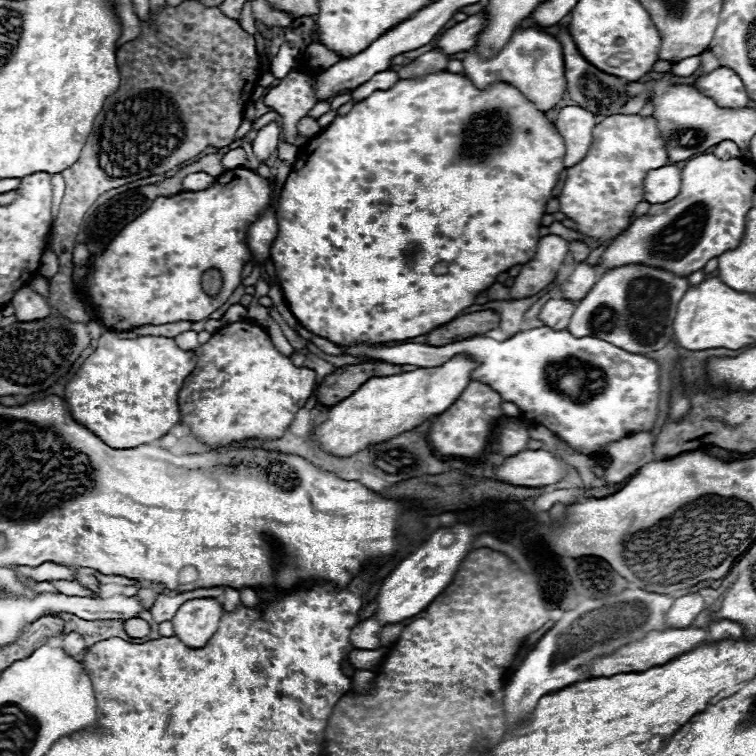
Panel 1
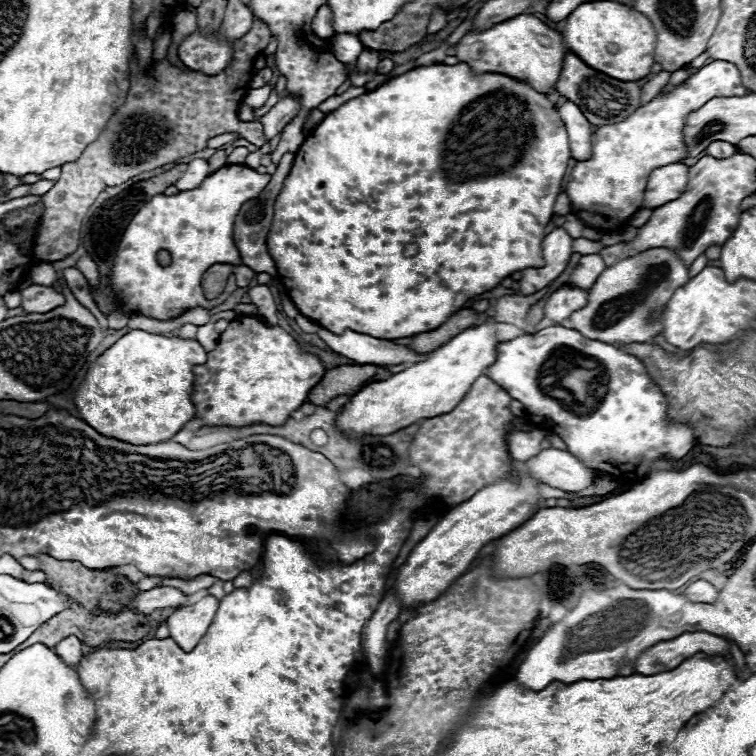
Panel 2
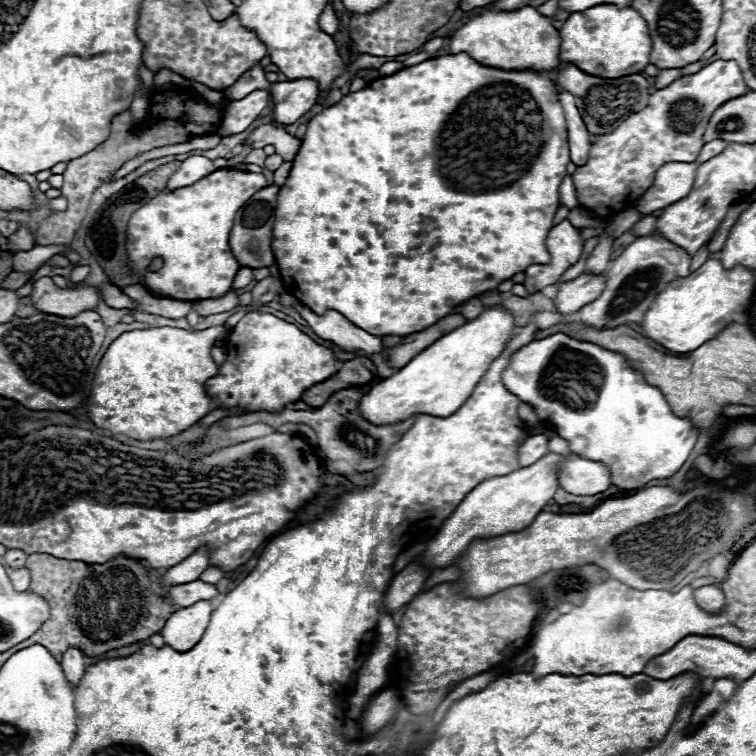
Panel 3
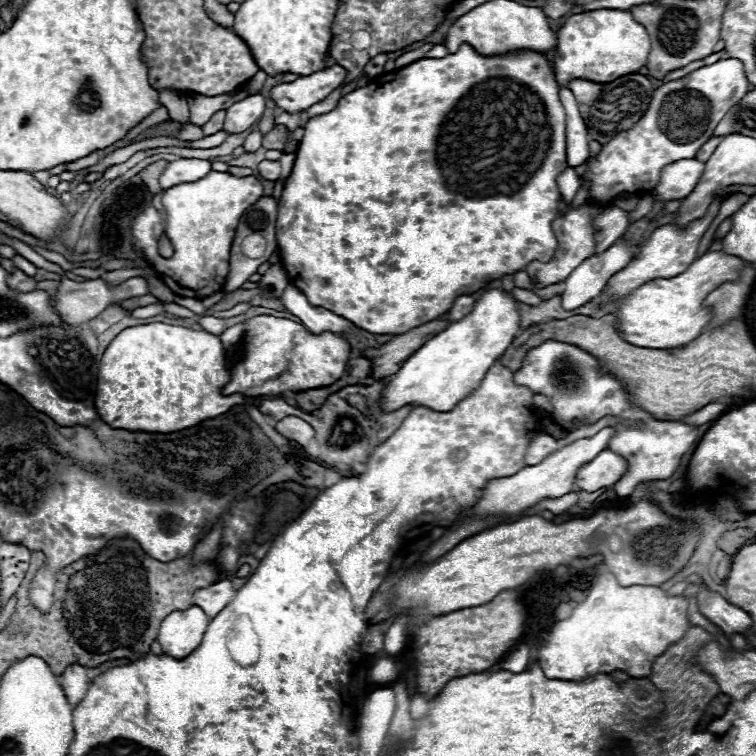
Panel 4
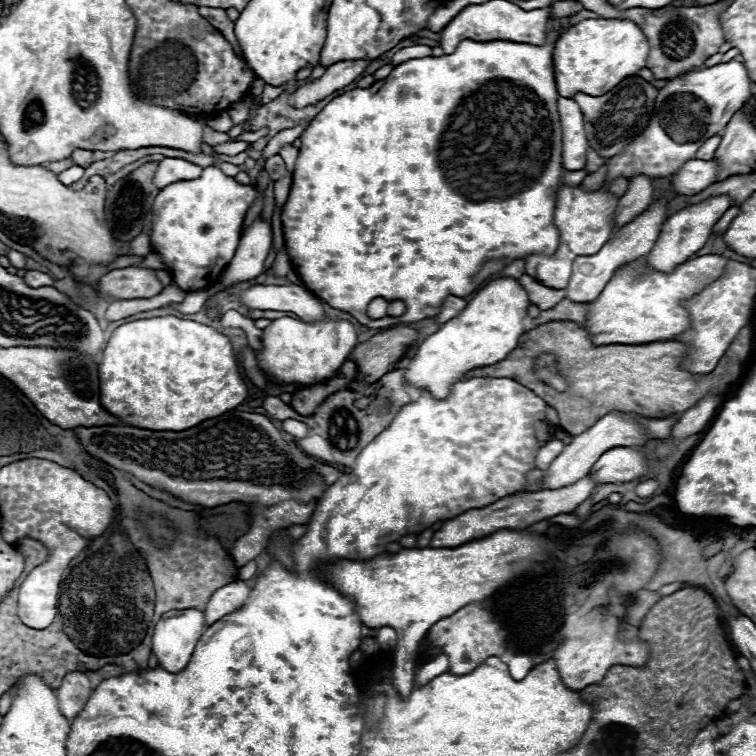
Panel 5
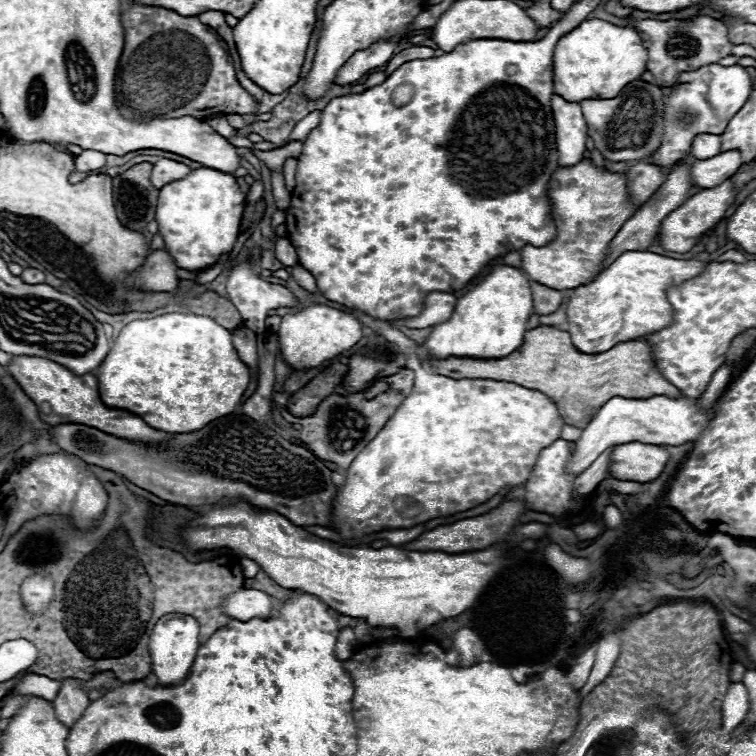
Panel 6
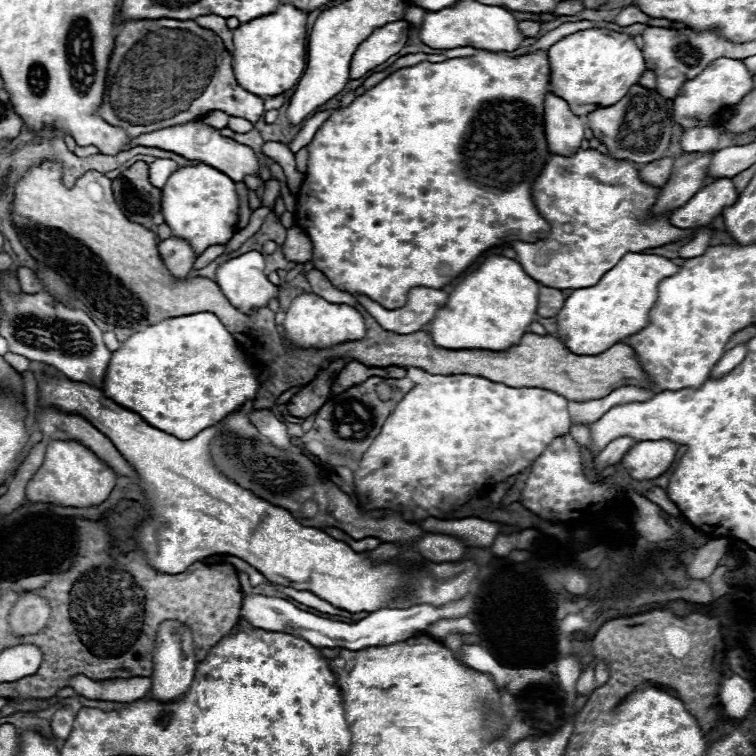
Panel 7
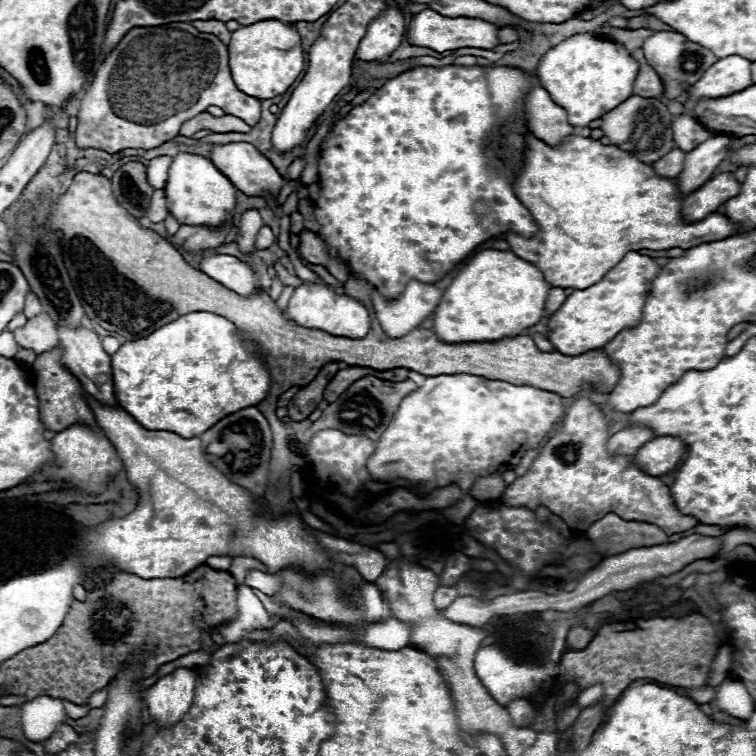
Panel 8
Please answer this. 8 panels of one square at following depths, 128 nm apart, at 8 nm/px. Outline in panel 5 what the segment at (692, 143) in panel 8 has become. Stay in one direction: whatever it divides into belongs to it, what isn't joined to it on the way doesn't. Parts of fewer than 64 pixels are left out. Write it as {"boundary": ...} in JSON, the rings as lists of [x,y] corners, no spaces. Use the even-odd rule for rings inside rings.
{"boundary":[[[720,136],[708,138],[708,140],[698,148],[696,158],[700,158],[700,160],[712,160],[712,158],[714,158],[714,152],[716,152],[716,148],[718,148],[718,144],[720,144]]]}

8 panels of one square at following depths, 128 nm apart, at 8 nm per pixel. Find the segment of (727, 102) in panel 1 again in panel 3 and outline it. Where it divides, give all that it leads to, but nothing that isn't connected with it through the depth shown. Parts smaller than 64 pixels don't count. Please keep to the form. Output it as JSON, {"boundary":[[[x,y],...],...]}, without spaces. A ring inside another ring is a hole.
{"boundary":[[[734,60],[710,62],[700,72],[682,76],[670,86],[656,90],[644,110],[628,116],[614,132],[598,136],[590,148],[588,162],[572,174],[580,206],[604,220],[612,220],[614,212],[632,206],[652,186],[656,168],[672,160],[694,162],[704,146],[702,134],[714,110],[748,90]]]}

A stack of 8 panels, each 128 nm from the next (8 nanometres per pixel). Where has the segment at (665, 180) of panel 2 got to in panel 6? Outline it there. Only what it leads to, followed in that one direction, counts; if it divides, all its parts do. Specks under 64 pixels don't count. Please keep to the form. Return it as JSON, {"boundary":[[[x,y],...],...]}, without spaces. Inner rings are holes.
{"boundary":[[[736,150],[720,152],[708,160],[696,160],[690,166],[692,186],[712,188],[716,184],[722,184],[732,174],[736,174],[736,170],[740,166],[742,166],[742,160],[740,160],[740,152],[736,152]]]}

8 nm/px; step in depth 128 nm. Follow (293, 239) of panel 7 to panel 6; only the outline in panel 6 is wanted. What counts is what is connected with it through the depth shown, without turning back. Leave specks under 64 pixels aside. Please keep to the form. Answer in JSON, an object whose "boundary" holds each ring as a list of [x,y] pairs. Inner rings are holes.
{"boundary":[[[278,238],[276,240],[276,258],[284,264],[284,266],[296,266],[298,264],[298,256],[294,246],[290,244],[288,238]]]}

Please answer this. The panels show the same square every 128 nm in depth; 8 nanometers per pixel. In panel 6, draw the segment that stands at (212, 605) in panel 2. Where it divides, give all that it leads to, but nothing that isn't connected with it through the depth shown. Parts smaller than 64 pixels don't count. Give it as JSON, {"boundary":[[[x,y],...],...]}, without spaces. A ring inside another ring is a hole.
{"boundary":[[[176,614],[174,618],[162,616],[158,620],[158,624],[154,626],[152,636],[150,636],[150,656],[152,656],[152,668],[154,668],[160,684],[164,684],[164,686],[176,684],[188,676],[190,666],[196,658],[196,650],[200,646],[198,636],[200,636],[200,626],[192,616]]]}

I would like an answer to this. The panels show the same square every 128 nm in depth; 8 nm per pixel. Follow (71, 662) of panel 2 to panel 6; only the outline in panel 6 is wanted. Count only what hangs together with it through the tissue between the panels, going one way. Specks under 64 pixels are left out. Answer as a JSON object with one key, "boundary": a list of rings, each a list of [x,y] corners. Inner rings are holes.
{"boundary":[[[70,678],[70,680],[64,680],[52,704],[58,720],[70,728],[84,714],[84,710],[90,704],[90,698],[88,698],[88,692],[78,684],[78,680]]]}

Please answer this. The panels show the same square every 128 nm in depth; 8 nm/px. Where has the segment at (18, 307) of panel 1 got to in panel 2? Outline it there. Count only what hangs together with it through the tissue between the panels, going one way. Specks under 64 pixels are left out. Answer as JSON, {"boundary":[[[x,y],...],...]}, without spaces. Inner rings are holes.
{"boundary":[[[32,284],[32,286],[20,288],[18,292],[22,296],[22,308],[28,314],[34,314],[34,312],[44,314],[44,312],[50,312],[50,310],[64,304],[64,296],[60,292],[56,292],[54,288],[48,288],[48,286]]]}

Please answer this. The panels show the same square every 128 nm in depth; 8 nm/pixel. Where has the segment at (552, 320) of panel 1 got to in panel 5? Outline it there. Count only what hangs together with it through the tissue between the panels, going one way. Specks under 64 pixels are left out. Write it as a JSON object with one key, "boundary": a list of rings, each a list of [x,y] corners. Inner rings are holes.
{"boundary":[[[658,200],[648,210],[644,210],[640,216],[636,216],[630,224],[626,224],[624,228],[620,228],[602,246],[602,250],[598,254],[594,254],[594,256],[578,256],[574,260],[572,276],[570,276],[570,282],[566,286],[566,298],[572,300],[572,302],[576,302],[576,304],[596,300],[596,296],[600,296],[600,292],[604,290],[604,284],[608,284],[608,280],[612,278],[612,272],[616,272],[616,268],[620,268],[620,264],[626,264],[628,260],[642,258],[642,256],[646,256],[652,250],[652,244],[656,242],[656,236],[660,232],[660,224],[666,218],[664,212],[666,212],[666,202]]]}

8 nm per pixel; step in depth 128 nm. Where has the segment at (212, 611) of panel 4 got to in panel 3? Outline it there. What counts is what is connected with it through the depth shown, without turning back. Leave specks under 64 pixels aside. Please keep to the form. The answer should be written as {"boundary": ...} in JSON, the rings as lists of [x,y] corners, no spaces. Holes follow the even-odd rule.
{"boundary":[[[194,580],[194,582],[188,582],[188,584],[172,586],[166,596],[168,596],[176,606],[186,608],[186,606],[196,604],[198,600],[212,600],[214,596],[218,596],[218,590],[216,590],[216,586],[210,586],[210,584],[206,584],[206,582]]]}

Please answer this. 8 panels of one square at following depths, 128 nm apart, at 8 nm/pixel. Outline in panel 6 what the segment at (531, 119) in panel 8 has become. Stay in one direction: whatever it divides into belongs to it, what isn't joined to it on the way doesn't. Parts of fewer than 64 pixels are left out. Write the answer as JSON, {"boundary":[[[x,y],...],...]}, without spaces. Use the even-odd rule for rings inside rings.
{"boundary":[[[552,96],[552,112],[556,124],[556,146],[560,166],[574,166],[584,160],[586,152],[586,122],[580,112],[580,104],[572,104],[562,96]]]}

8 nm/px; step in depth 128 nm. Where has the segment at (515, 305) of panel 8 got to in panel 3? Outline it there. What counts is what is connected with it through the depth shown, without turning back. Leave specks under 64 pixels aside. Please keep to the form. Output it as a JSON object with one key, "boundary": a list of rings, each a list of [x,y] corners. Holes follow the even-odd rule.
{"boundary":[[[500,306],[484,310],[478,318],[448,332],[422,350],[394,376],[372,386],[360,398],[360,416],[372,420],[372,424],[396,424],[396,420],[406,420],[420,412],[428,412],[428,416],[450,416],[460,408],[460,404],[464,404],[464,400],[468,400],[492,360],[504,352],[512,328],[514,318],[510,312]]]}

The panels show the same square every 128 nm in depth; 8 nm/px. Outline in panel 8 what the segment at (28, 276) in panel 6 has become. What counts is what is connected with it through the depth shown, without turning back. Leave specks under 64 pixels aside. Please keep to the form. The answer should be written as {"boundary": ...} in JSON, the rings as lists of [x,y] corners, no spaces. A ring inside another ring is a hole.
{"boundary":[[[28,292],[26,302],[24,302],[24,314],[26,314],[28,318],[32,318],[32,316],[40,314],[40,310],[42,310],[42,304],[40,304],[38,296],[36,296],[34,292]]]}

